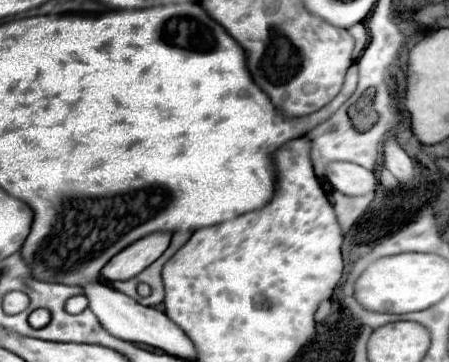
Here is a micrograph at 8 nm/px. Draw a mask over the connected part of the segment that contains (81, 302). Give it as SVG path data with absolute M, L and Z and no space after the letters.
M72 296L72 298L66 300L66 310L68 310L68 314L78 314L78 312L82 312L86 306L88 306L86 296Z

